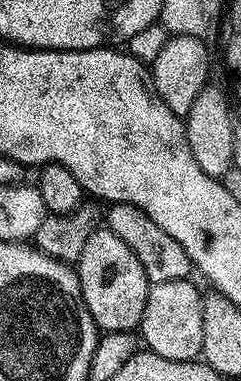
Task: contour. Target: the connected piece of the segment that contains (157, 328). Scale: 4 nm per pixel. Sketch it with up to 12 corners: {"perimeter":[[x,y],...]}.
{"perimeter":[[188,279],[152,285],[138,327],[165,359],[202,354],[204,294]]}

